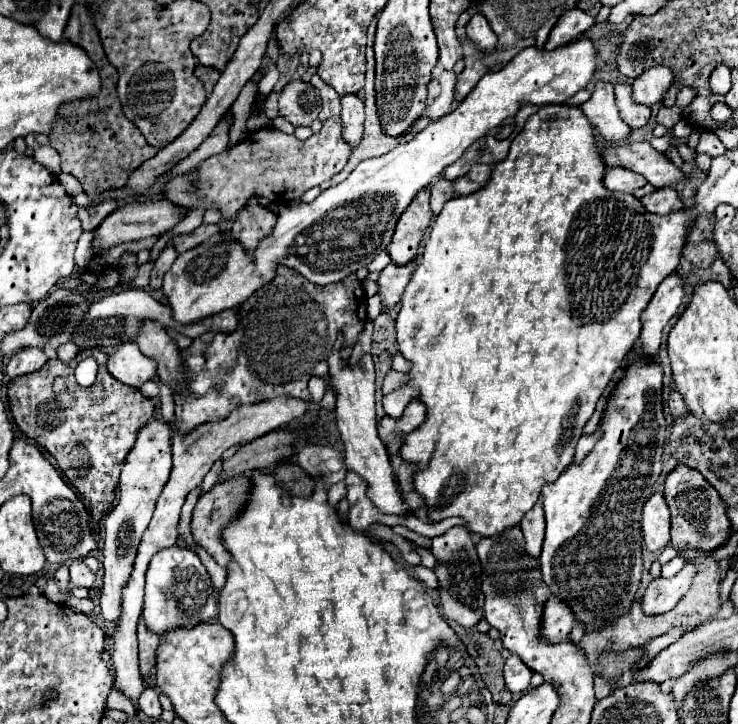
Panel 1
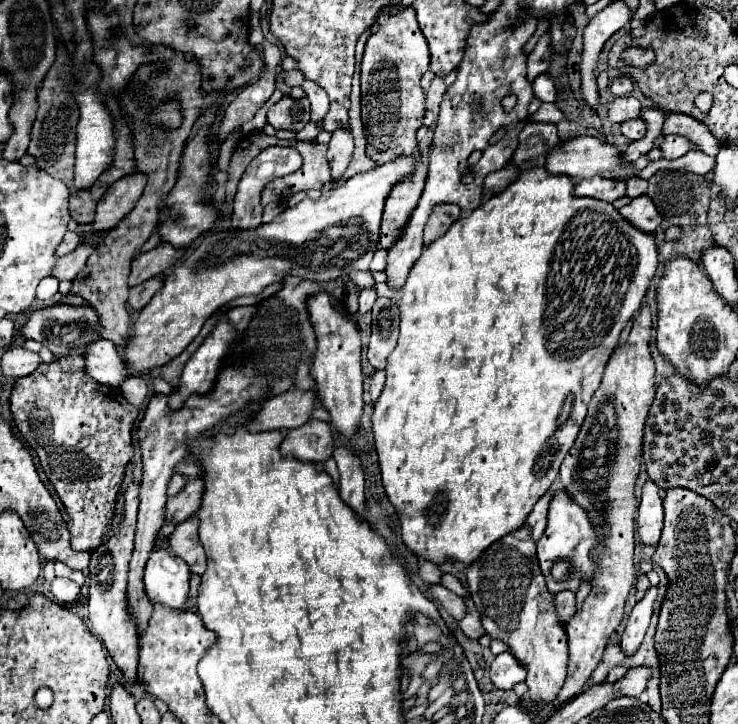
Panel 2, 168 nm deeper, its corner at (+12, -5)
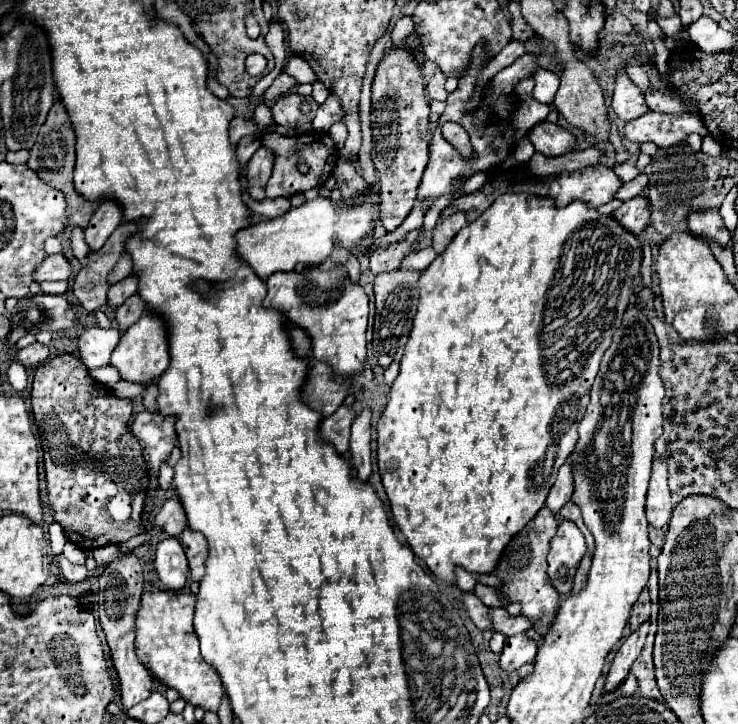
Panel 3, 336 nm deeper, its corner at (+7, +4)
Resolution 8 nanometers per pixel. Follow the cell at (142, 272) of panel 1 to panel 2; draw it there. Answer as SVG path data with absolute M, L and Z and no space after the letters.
M160 243L156 249L142 253L130 269L130 277L128 277L128 285L140 285L152 277L162 275L164 271L168 271L176 261L180 261L184 257L182 249L174 249L168 243Z

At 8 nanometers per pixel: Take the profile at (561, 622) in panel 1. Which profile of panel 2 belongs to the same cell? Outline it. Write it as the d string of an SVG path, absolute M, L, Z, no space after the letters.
M562 591L554 599L556 599L556 611L558 611L562 623L566 623L576 613L576 593L574 591Z

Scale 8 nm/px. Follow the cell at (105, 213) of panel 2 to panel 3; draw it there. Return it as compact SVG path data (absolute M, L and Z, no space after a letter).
M103 200L85 228L85 240L91 250L99 250L123 220L123 208L115 200Z

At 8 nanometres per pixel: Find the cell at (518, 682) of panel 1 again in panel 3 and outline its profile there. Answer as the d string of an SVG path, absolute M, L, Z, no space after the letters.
M525 634L509 636L503 650L501 650L501 660L499 666L503 672L513 674L517 672L523 664L533 662L537 656L537 642L527 638Z

